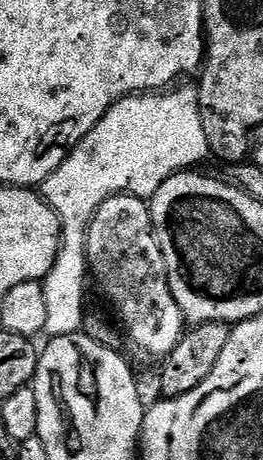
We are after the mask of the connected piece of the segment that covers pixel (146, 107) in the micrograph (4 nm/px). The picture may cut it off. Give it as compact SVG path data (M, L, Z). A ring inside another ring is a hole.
M180 86L164 92L142 92L120 98L105 113L103 120L99 120L99 124L95 124L95 128L91 128L91 132L87 132L83 140L79 140L79 144L66 156L63 164L59 164L59 168L55 168L55 172L51 172L51 176L47 176L47 180L41 183L41 197L61 221L61 251L57 253L51 272L43 280L47 296L45 334L49 338L78 333L87 317L85 278L87 282L89 261L85 245L91 220L102 204L116 194L133 194L136 198L152 199L153 194L159 192L168 178L180 174L182 170L200 167L200 162L210 157L207 136L203 132L203 116L199 112L197 86Z

